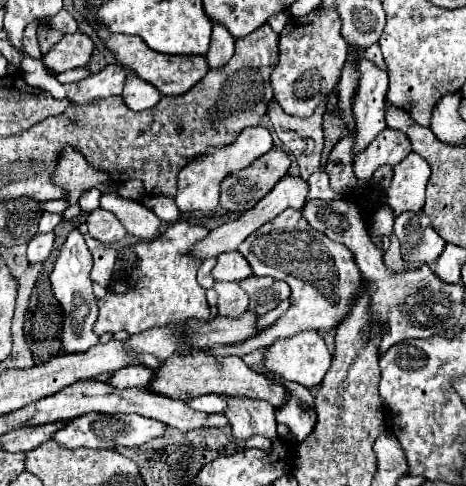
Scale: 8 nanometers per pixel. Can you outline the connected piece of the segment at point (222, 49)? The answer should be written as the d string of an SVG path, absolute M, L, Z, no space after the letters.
M219 24L213 26L213 36L211 36L211 48L205 54L207 66L209 68L221 68L229 62L229 58L233 56L235 50L235 40L233 36Z

